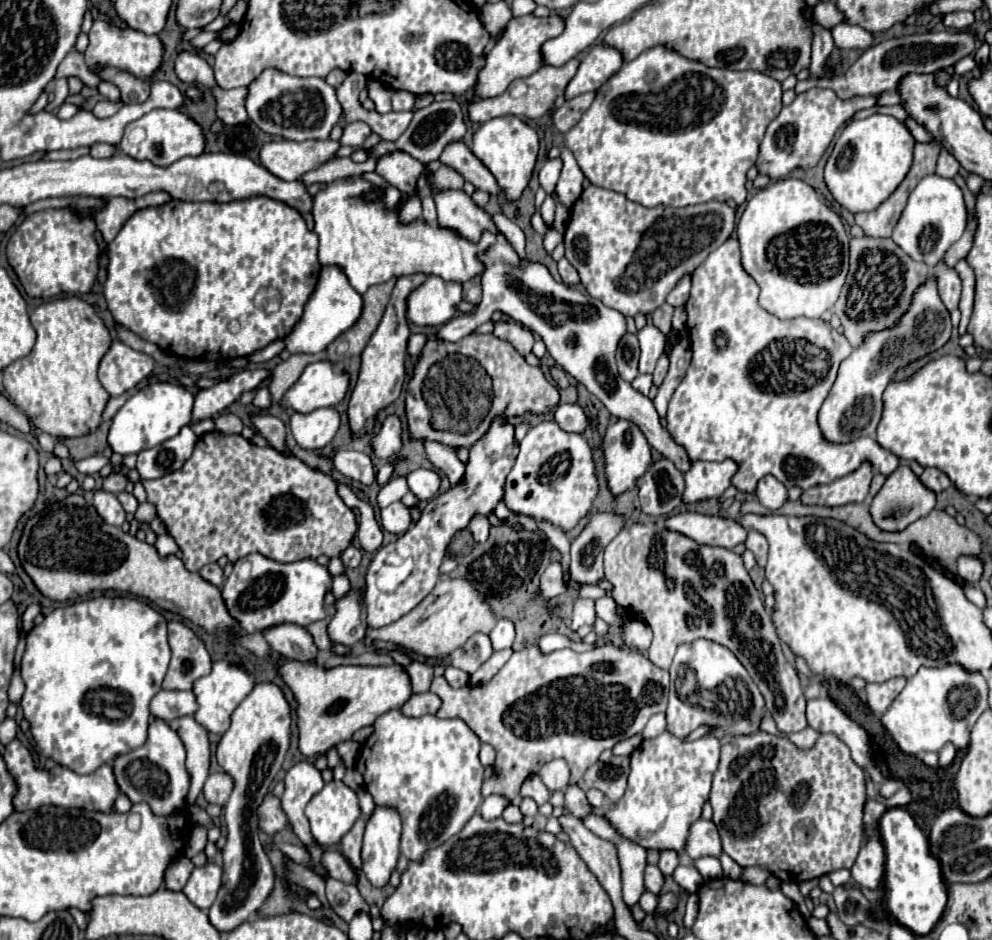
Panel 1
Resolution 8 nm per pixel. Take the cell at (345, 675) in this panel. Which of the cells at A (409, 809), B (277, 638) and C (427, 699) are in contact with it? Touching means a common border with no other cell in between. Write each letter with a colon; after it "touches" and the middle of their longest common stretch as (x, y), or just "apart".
A: touches (384, 712)
B: touches (300, 660)
C: touches (405, 701)

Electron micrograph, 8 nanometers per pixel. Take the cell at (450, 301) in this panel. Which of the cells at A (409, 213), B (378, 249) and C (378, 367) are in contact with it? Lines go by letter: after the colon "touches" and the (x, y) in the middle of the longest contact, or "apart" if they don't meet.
A: apart
B: touches (443, 279)
C: touches (408, 296)

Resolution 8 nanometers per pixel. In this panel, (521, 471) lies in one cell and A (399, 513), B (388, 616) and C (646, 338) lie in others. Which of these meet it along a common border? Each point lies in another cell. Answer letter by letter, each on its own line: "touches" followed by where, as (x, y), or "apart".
A: apart
B: touches (509, 472)
C: apart

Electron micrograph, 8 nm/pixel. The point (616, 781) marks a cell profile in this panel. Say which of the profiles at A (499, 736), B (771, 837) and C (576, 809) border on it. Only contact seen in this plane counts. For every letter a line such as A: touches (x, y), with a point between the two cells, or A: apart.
A: touches (586, 770)
B: apart
C: touches (580, 788)

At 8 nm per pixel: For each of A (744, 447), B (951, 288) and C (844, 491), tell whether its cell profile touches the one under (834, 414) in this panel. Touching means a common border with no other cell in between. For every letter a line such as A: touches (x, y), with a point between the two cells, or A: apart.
A: touches (825, 399)
B: touches (938, 292)
C: apart

